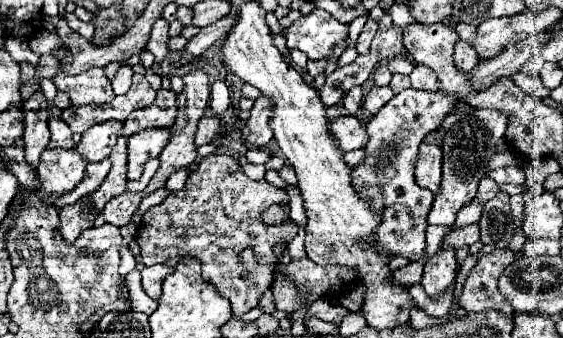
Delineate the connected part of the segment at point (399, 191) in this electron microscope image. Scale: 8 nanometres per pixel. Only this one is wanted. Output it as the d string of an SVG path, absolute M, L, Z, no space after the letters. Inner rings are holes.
M403 89L367 123L369 141L363 147L367 159L351 169L351 181L359 195L371 199L371 205L377 205L375 211L383 215L383 223L375 227L375 243L379 243L387 255L401 255L409 261L417 261L425 251L425 229L433 193L415 183L415 159L419 143L441 125L457 101L459 97L441 91Z

